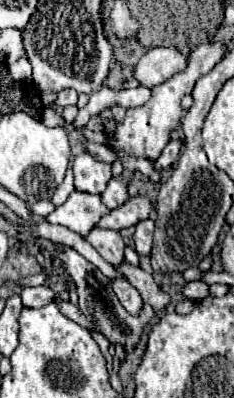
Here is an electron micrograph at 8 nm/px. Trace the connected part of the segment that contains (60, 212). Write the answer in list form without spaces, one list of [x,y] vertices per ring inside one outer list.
[[[73,191],[69,199],[59,205],[47,221],[53,225],[63,225],[83,237],[89,235],[89,231],[99,223],[103,215],[107,215],[111,209],[101,203],[101,195],[89,195],[85,191]]]

